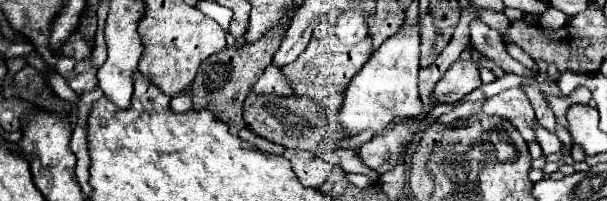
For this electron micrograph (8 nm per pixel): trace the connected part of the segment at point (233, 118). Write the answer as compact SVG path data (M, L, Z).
M290 22L280 24L272 30L268 30L260 40L246 44L246 46L230 46L228 50L220 50L216 54L212 54L210 58L206 58L198 72L196 78L192 82L192 92L194 92L194 110L206 108L210 112L214 112L220 120L224 120L232 134L238 134L246 122L242 118L242 106L246 100L246 94L252 90L252 86L256 84L256 80L264 74L266 66L272 64L272 58L276 54L276 50L280 48L280 42L288 30Z

